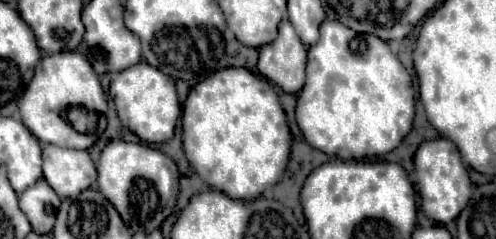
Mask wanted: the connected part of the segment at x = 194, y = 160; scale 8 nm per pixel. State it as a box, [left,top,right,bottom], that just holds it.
[182,67,290,199]

